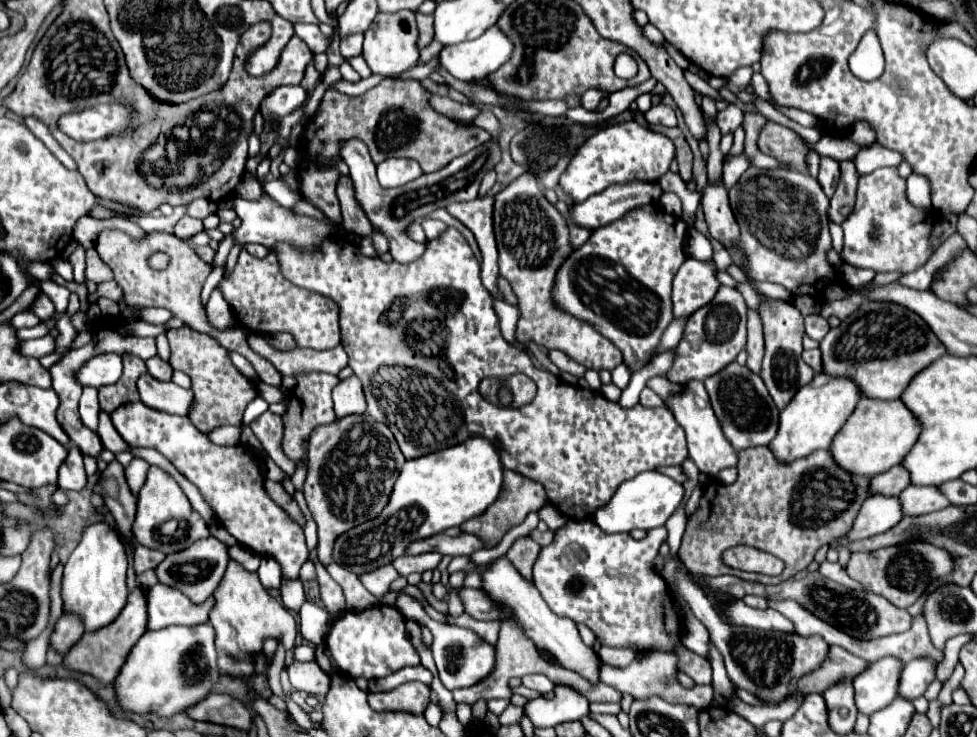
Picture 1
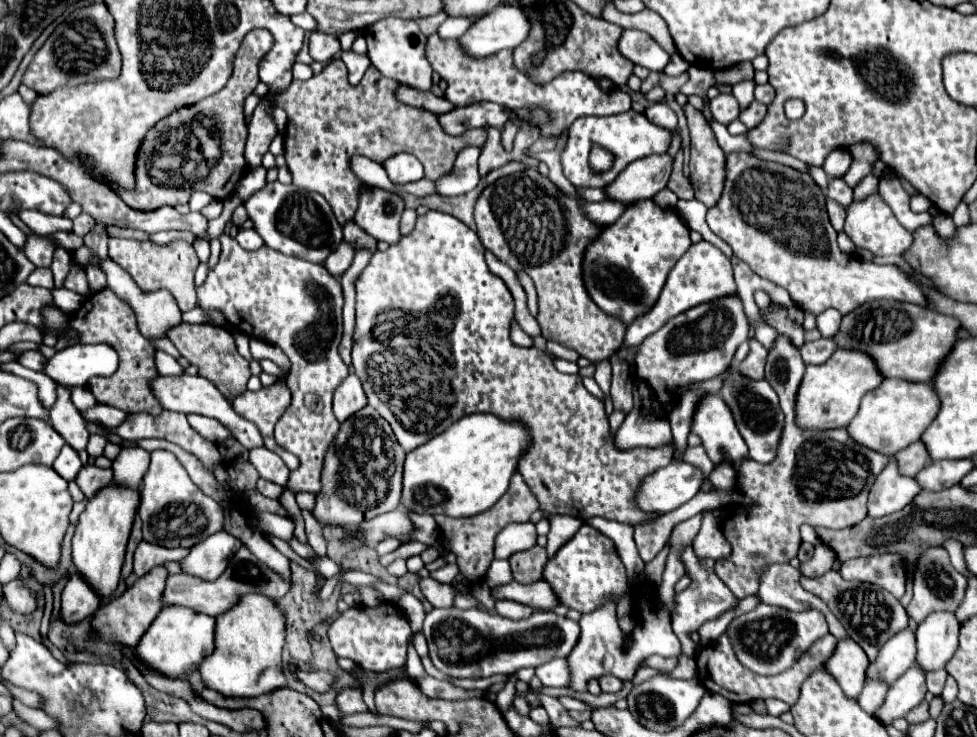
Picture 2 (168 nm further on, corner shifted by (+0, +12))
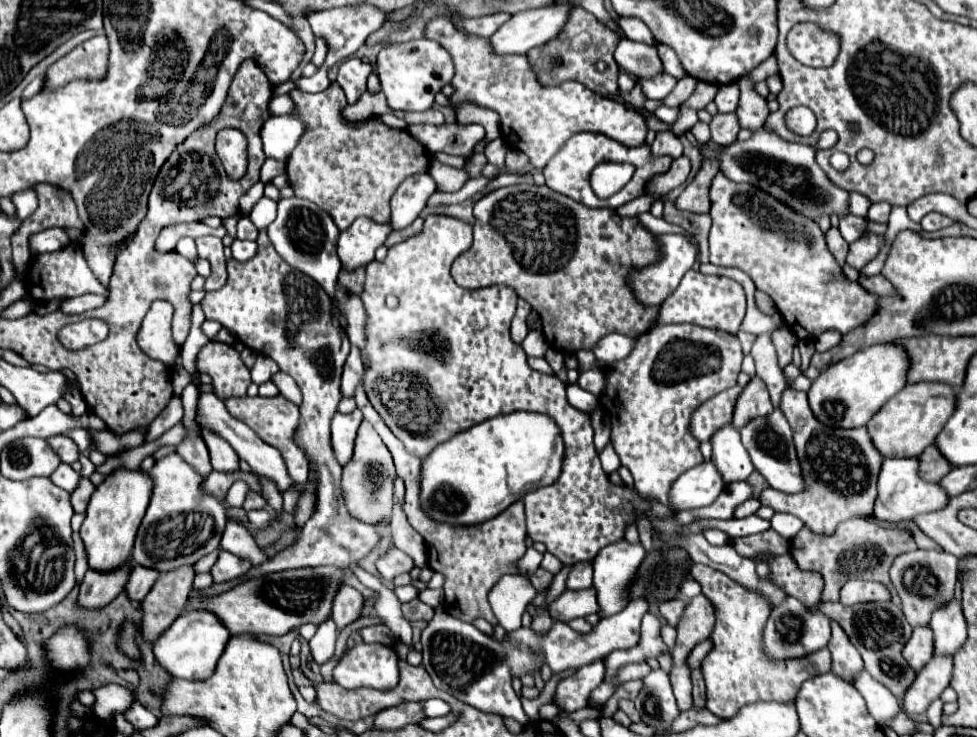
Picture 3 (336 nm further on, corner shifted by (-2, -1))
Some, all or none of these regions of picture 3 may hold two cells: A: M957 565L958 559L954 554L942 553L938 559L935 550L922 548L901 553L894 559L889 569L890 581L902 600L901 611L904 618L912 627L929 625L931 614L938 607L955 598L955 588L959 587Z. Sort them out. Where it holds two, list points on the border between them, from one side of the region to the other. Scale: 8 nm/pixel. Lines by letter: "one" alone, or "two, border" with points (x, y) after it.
A: one

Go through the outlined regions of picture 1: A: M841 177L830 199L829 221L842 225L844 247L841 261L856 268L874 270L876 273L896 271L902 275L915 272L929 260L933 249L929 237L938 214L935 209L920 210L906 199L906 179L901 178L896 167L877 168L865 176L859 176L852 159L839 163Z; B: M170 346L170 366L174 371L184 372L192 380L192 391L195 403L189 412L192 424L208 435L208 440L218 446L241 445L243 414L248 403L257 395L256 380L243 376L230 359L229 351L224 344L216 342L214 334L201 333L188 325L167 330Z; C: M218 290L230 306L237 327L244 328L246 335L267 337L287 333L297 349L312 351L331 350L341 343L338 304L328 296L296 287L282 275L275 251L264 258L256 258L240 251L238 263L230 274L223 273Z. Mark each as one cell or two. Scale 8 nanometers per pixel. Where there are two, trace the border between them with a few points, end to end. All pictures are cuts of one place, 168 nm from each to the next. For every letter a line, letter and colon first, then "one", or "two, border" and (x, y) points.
A: two, border (859, 176), (853, 208), (841, 222), (842, 224)
B: two, border (241, 425), (223, 424), (214, 427), (207, 433)
C: one

